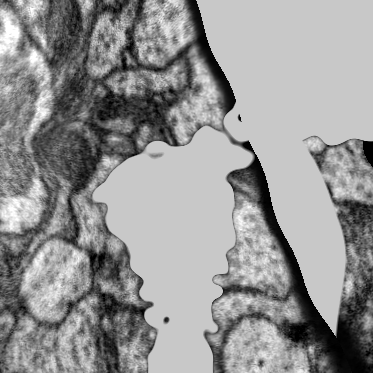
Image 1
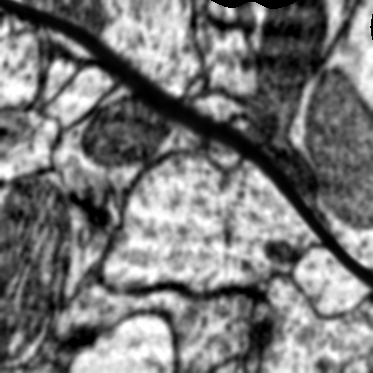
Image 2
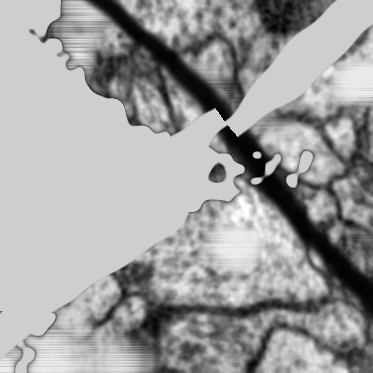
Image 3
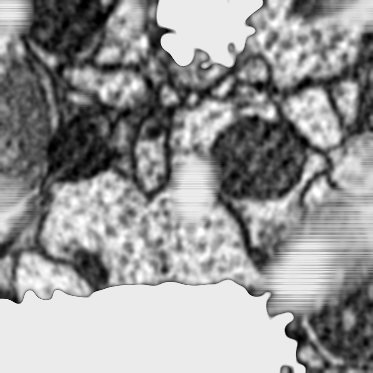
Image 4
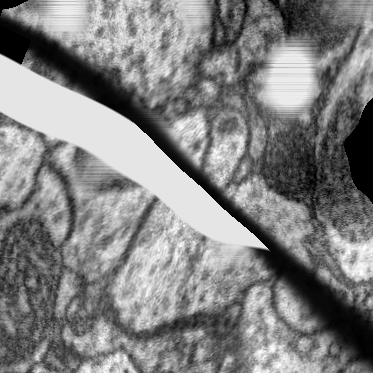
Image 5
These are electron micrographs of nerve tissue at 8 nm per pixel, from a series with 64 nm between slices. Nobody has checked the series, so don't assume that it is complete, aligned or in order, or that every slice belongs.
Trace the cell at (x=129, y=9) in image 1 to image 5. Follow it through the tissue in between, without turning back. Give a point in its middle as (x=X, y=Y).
(x=263, y=39)

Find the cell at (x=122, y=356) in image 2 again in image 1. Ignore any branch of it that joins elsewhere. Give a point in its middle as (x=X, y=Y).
(x=270, y=371)

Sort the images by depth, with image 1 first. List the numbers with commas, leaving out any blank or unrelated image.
1, 2, 3, 4, 5

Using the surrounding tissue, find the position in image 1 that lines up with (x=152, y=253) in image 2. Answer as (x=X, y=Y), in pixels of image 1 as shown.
(x=242, y=256)

